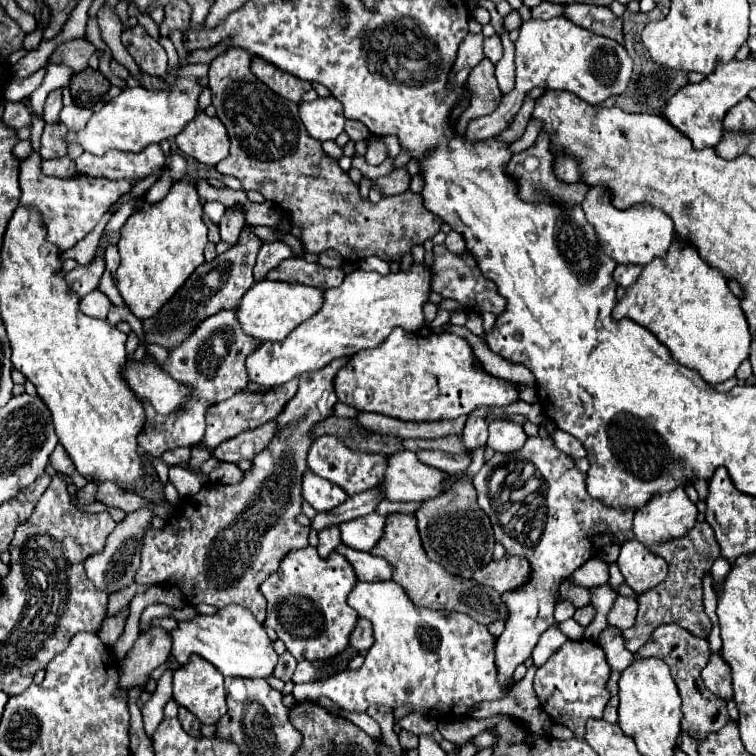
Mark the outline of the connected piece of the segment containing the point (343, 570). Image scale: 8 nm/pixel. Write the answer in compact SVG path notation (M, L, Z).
M315 547L291 551L281 561L279 571L261 585L267 597L265 625L275 629L277 637L297 661L337 657L349 647L349 637L359 617L347 603L347 595L353 591L355 583L355 569L343 555L331 553L329 559L321 559Z

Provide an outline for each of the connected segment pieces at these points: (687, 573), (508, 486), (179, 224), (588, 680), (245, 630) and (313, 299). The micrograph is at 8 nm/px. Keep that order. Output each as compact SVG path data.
M695 523L687 537L679 537L675 541L665 543L663 547L657 547L657 553L669 563L669 577L659 587L653 587L651 591L639 595L637 623L631 629L623 631L623 637L627 641L625 647L631 653L637 653L639 647L643 647L643 643L647 643L647 639L653 635L655 627L663 623L677 623L697 637L709 637L713 629L713 623L703 609L703 573L707 573L713 561L721 555L711 525Z
M539 435L529 437L527 443L517 453L511 455L495 453L495 457L487 461L481 467L481 471L473 477L473 485L477 489L479 507L489 515L495 541L499 541L505 547L505 555L523 557L531 565L527 583L519 585L519 589L501 595L509 611L509 619L505 631L497 639L495 663L499 671L499 683L505 683L507 679L511 679L515 667L521 665L527 657L531 657L531 651L537 645L539 635L555 623L553 613L555 613L557 591L561 583L569 575L573 575L573 571L577 571L585 561L589 561L595 555L597 551L595 537L603 535L603 547L607 543L623 543L627 539L633 539L633 511L609 509L597 499L593 499L585 489L585 475L577 471L575 461L569 455L563 455L563 451L559 451L551 439L541 439Z
M183 177L177 183L173 183L169 195L159 201L159 203L143 203L123 225L119 231L119 255L121 255L121 265L115 271L117 279L117 289L125 303L129 305L131 313L137 315L139 319L153 317L161 305L187 281L187 277L205 261L203 249L207 245L207 225L203 221L203 205L199 201L197 193L197 181L191 177Z
M587 639L567 641L547 659L545 665L537 669L533 685L541 701L541 707L549 713L549 717L555 723L569 727L575 733L575 737L583 741L587 719L601 719L603 709L609 701L609 693L605 687L609 673L611 669L607 665L605 651L599 645Z
M223 607L215 615L199 615L191 621L179 621L179 627L171 631L173 657L179 663L197 653L215 665L225 677L233 679L267 679L273 675L279 655L273 649L273 641L263 631L261 623L245 607Z
M261 281L253 283L253 287L243 295L235 315L243 331L255 339L271 339L281 341L285 339L299 323L309 319L319 311L323 303L323 291L315 287L307 287L301 283L283 283L283 281Z

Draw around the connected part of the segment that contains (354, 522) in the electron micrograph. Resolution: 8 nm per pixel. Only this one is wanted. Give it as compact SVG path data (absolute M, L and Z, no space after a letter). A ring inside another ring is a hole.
M369 513L359 519L351 519L339 525L341 541L359 551L371 551L371 547L381 539L385 527L385 517L377 513Z

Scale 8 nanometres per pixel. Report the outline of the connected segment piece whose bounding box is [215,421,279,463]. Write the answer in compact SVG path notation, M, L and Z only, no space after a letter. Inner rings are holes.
M265 423L253 431L245 431L239 437L233 437L231 441L225 441L217 447L215 457L221 461L229 461L229 463L237 463L243 459L253 459L255 453L261 453L261 449L265 449L271 443L271 437L275 437L277 433L277 423Z

